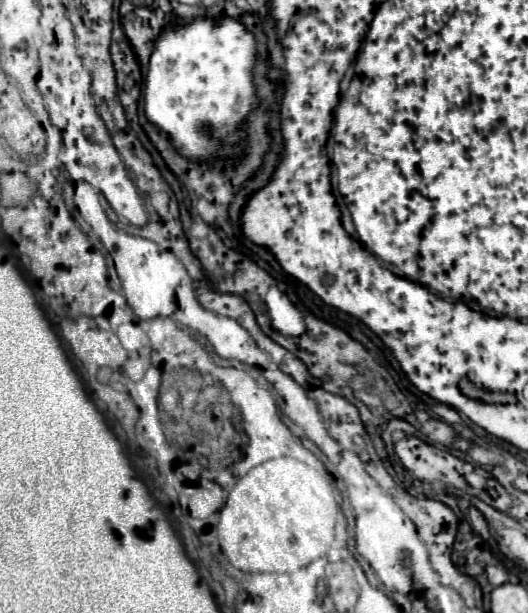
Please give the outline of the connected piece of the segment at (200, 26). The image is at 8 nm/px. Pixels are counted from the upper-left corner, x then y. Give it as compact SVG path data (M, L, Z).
M220 18L218 24L214 20L190 20L166 26L156 40L156 50L150 56L150 72L144 92L146 118L162 128L170 136L176 150L188 160L216 162L222 156L236 154L236 140L246 134L242 120L256 106L256 90L252 82L254 62L254 36L248 34L246 28L236 20Z

